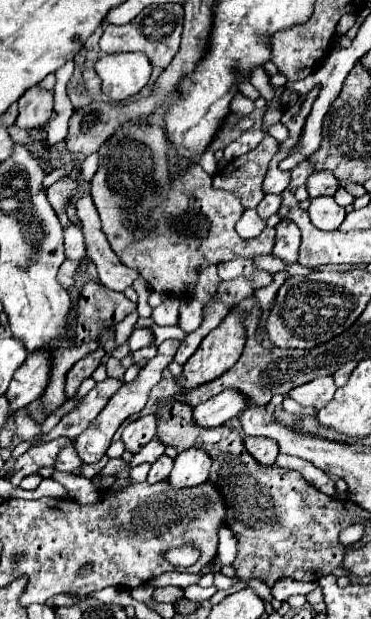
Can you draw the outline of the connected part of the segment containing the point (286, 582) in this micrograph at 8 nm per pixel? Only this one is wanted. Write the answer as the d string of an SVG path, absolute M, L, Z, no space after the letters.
M281 579L279 583L273 585L273 597L279 599L279 601L285 601L287 597L297 595L297 593L307 595L307 593L311 593L317 587L319 587L317 581L313 581L313 583L299 583L295 579Z

